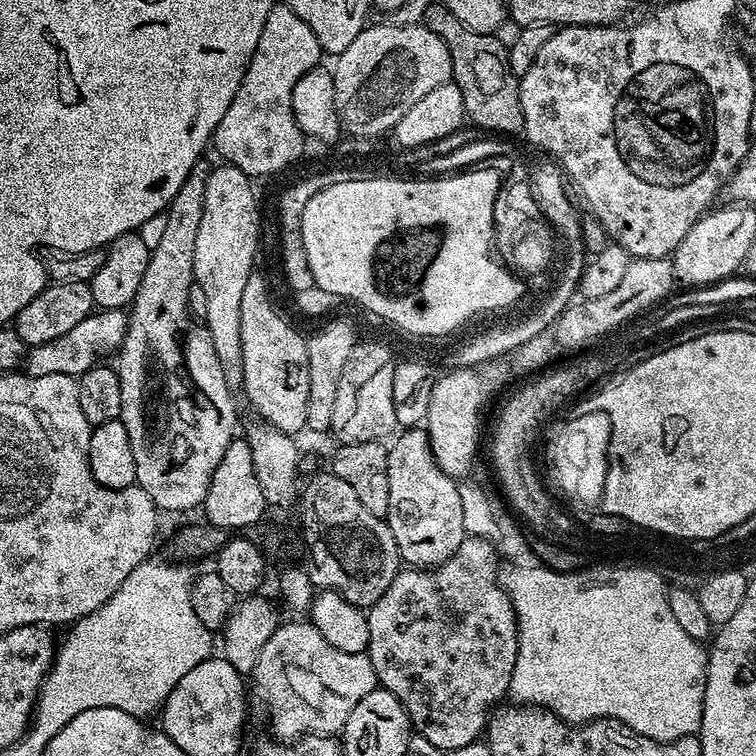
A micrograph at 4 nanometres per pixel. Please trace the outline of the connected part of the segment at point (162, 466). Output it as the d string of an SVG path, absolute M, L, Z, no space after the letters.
M188 328L180 330L166 330L166 334L160 336L160 340L152 342L146 338L146 348L142 348L142 364L119 364L115 365L117 374L122 382L122 410L120 420L126 426L126 434L130 434L130 450L134 450L134 466L136 467L136 484L156 503L157 509L168 512L188 512L191 508L199 509L206 498L206 490L210 490L210 478L214 478L214 470L218 470L218 462L222 462L222 454L226 454L226 446L237 435L236 432L236 404L232 401L234 389L226 382L226 374L222 370L222 362L218 362L218 354L214 352L200 352L192 354L194 358L210 358L212 364L188 364L188 344L192 336Z

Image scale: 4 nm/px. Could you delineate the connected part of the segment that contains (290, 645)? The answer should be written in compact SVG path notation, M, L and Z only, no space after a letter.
M284 622L276 627L250 673L251 695L253 692L257 702L264 704L272 723L271 735L280 742L291 742L309 734L343 733L350 710L377 686L374 666L367 654L346 654L346 650L330 646L311 622Z

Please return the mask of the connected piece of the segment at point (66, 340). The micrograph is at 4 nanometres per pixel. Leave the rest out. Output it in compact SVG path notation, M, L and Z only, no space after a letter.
M109 308L99 309L93 311L82 322L78 322L78 325L67 334L62 334L61 338L51 339L50 342L33 345L26 353L23 361L23 369L25 375L32 377L41 377L44 374L56 374L62 373L67 376L79 377L86 370L93 367L93 365L99 363L99 361L107 359L108 355L115 355L124 341L125 332L128 329L128 315L123 309Z

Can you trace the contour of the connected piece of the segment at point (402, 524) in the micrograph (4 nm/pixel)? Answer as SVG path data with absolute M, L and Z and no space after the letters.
M423 427L401 431L391 441L388 473L390 506L386 519L394 534L401 561L425 570L438 567L452 557L458 546L462 546L466 533L462 526L462 498L458 498L457 481L437 466Z

